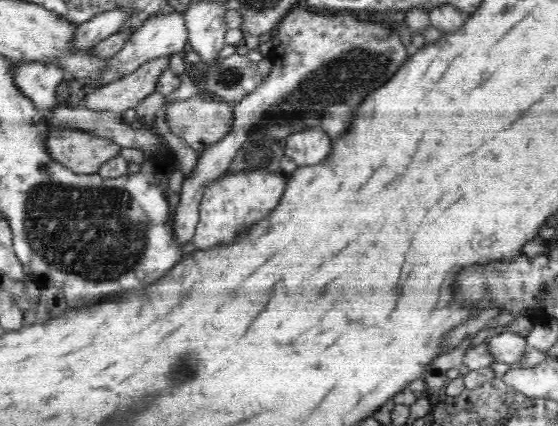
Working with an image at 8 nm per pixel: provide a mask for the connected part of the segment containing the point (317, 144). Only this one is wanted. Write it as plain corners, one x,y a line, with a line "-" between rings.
321,129
300,131
282,142
285,155
298,166
317,166
328,157
332,139

